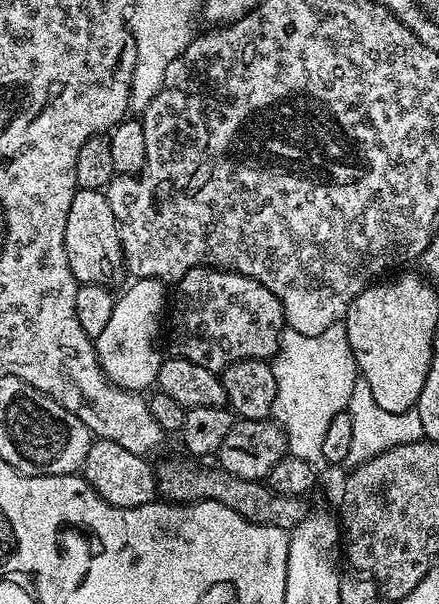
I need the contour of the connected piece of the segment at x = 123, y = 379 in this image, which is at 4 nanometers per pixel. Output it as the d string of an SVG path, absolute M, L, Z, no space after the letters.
M152 278L134 279L132 283L125 293L117 296L111 322L107 322L107 327L103 334L99 334L95 343L99 366L105 372L105 377L115 386L144 393L145 388L152 389L156 385L161 369L163 353L157 349L157 335L160 332L162 335L163 332L163 317L167 312L167 288L162 281Z

